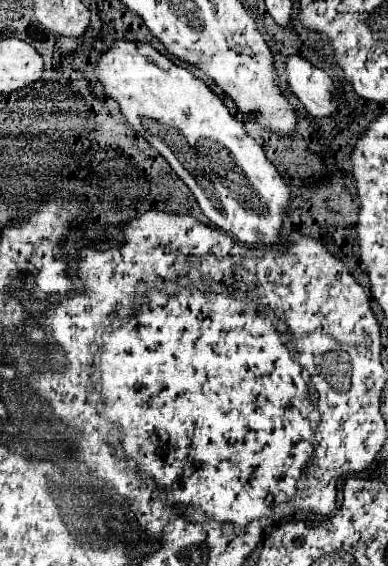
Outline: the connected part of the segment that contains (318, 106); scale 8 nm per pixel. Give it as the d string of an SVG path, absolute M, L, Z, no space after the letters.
M291 56L287 60L287 80L311 116L325 118L337 112L339 106L333 102L337 88L325 70L311 66L301 56Z

